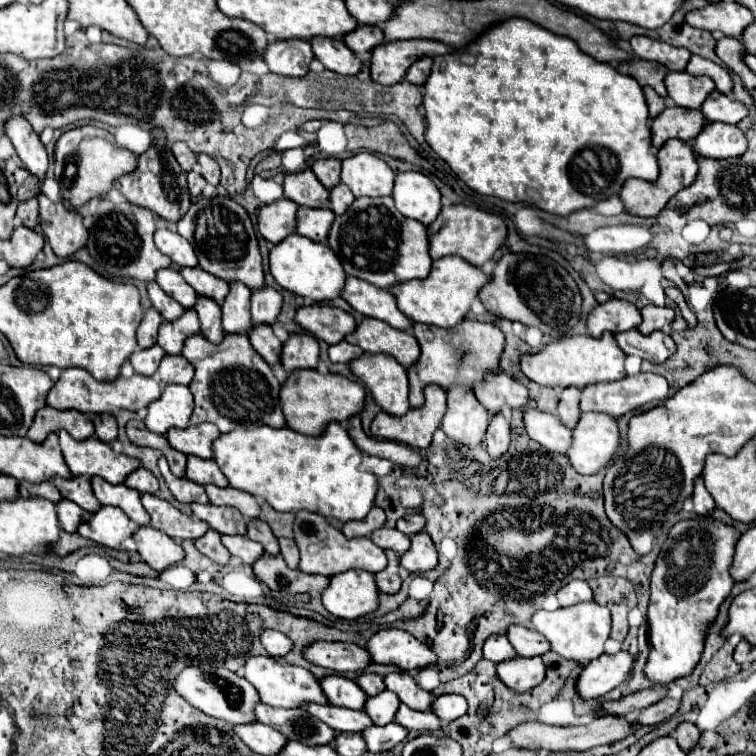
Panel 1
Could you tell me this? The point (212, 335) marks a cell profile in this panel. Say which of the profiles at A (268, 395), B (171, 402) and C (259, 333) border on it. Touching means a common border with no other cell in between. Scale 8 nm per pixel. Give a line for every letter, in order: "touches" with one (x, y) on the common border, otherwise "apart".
A: touches (210, 340)
B: apart
C: apart

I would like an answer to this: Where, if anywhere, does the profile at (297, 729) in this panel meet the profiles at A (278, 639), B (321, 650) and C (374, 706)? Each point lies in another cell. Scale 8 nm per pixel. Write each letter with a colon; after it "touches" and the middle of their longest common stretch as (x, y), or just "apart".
A: apart
B: apart
C: apart

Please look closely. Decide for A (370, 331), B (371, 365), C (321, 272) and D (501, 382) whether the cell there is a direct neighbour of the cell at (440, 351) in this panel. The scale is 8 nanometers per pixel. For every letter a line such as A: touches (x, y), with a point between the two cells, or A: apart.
A: touches (419, 348)
B: touches (408, 389)
C: apart
D: touches (485, 378)

